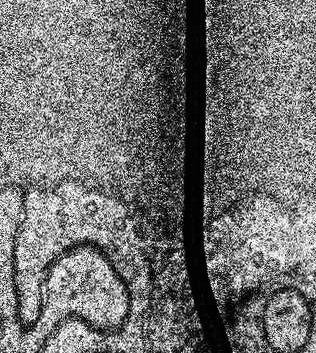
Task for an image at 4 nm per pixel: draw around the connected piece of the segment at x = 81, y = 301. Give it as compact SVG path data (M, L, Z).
M79 245L77 249L66 251L54 262L44 275L44 291L40 312L35 314L35 324L44 328L45 334L54 332L64 321L72 318L84 320L96 329L105 331L119 330L120 324L128 318L128 288L118 275L115 264L93 246Z

